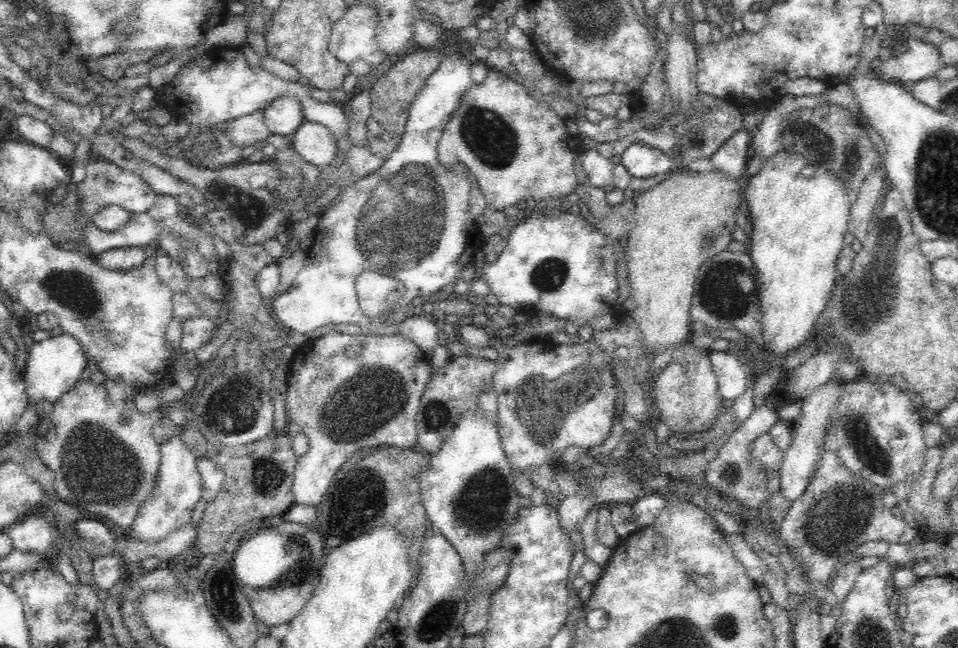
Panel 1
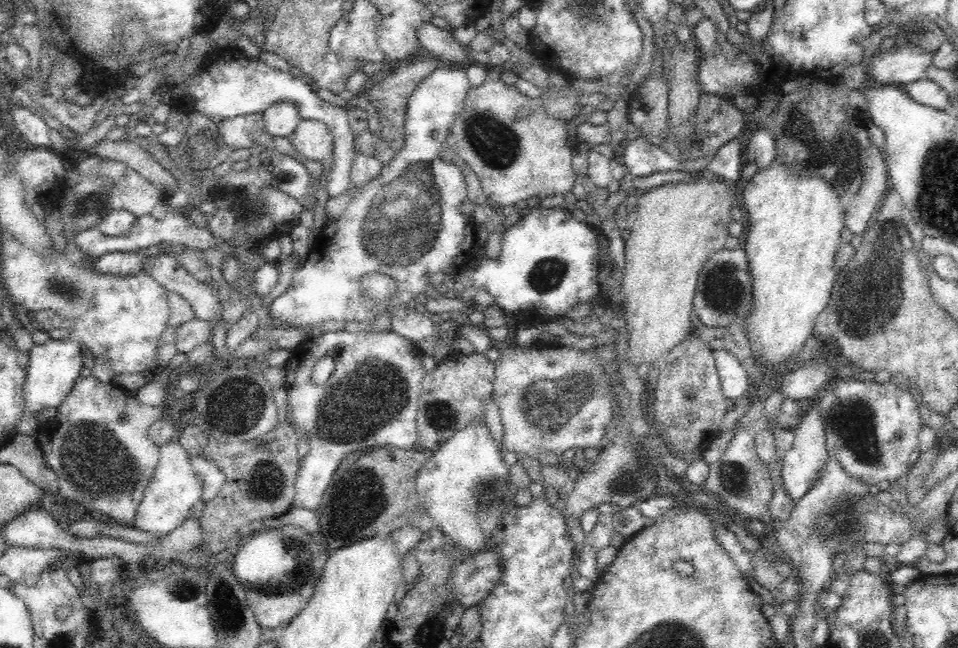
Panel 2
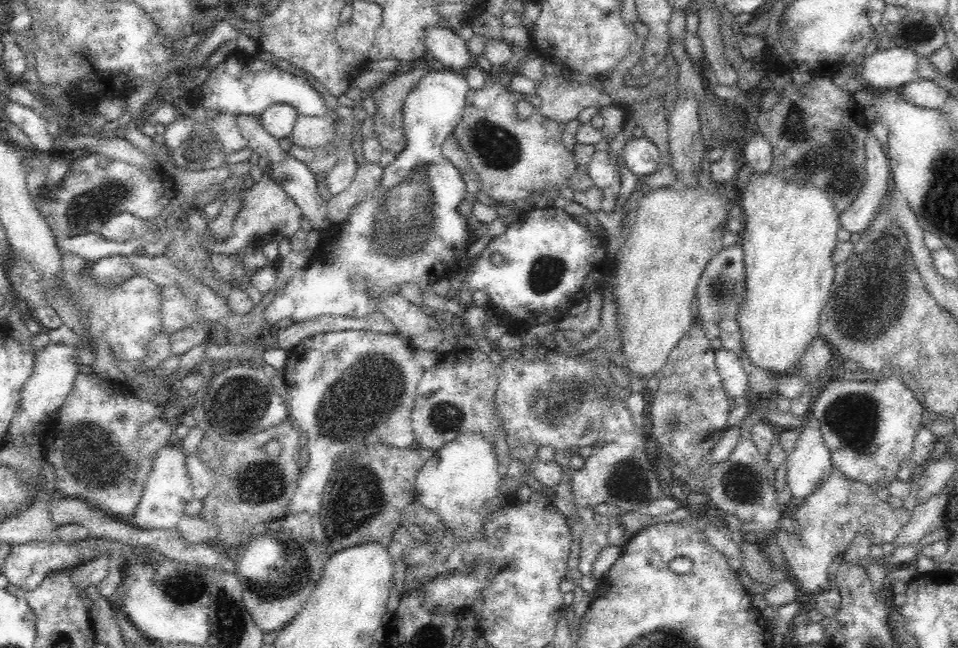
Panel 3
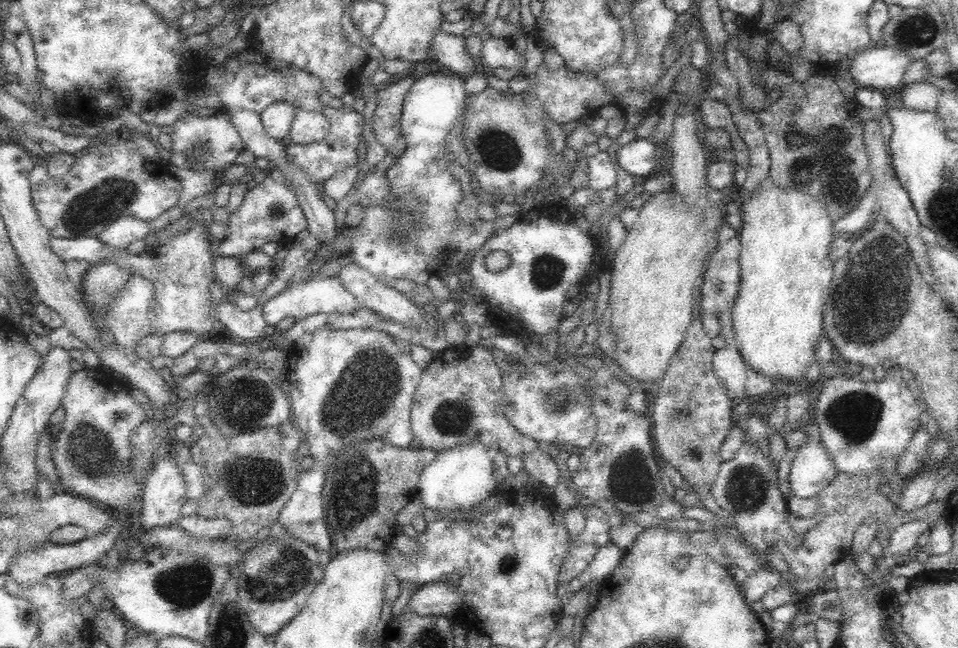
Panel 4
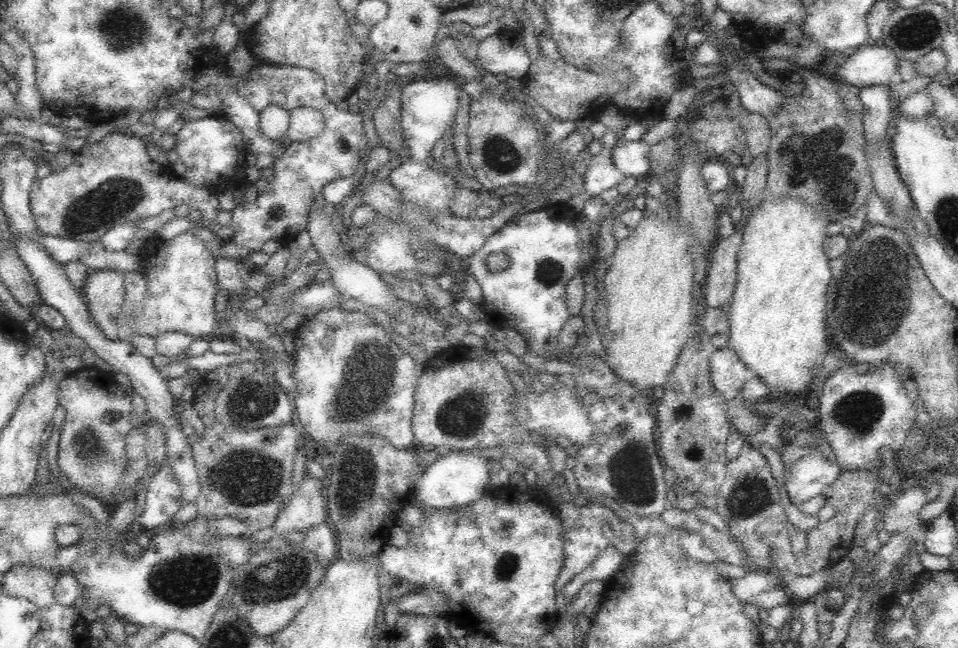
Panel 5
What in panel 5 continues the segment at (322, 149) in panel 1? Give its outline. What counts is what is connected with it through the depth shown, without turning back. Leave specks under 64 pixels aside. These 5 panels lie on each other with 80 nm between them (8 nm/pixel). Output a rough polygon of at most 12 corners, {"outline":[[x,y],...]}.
{"outline":[[314,108],[290,110],[285,137],[293,144],[318,137],[322,113]]}

